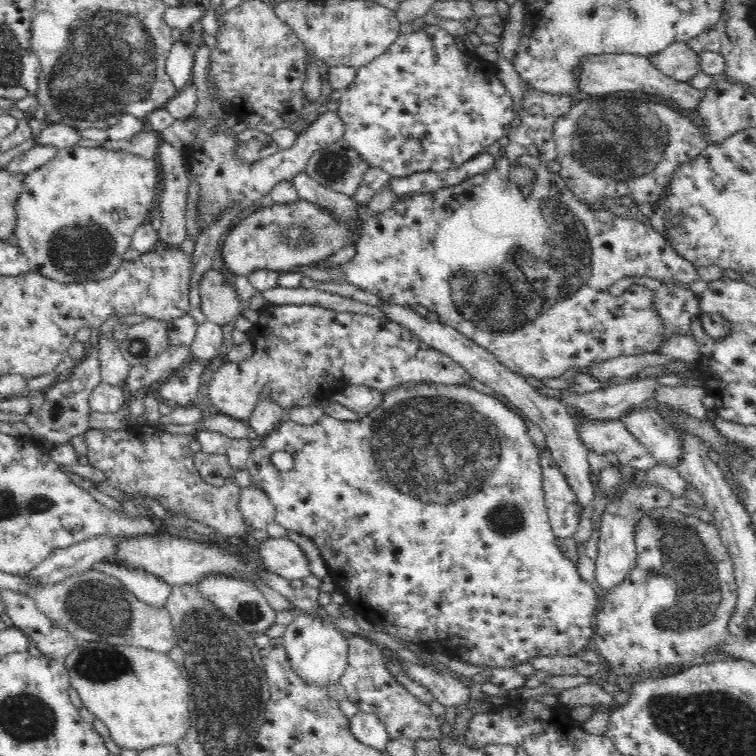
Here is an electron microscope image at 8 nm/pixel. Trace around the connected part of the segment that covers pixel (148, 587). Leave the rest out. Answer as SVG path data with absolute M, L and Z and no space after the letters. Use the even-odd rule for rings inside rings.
M114 559L94 562L92 569L117 578L140 602L156 609L165 607L173 588L153 574L121 566Z

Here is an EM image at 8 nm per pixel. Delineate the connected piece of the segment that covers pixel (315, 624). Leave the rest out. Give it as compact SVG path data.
M297 613L293 622L286 627L282 643L292 672L297 674L306 684L326 686L330 690L339 688L340 677L347 665L348 645L334 623L321 621L313 614Z

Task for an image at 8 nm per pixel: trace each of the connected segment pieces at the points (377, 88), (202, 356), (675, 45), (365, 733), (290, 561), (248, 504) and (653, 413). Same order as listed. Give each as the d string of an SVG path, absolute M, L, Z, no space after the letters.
M422 24L420 30L416 32L408 32L408 34L400 34L388 48L384 54L380 54L378 58L374 58L370 64L360 66L356 69L356 76L352 82L349 82L346 90L342 91L340 96L337 116L344 126L343 140L348 143L353 150L360 155L361 160L369 166L369 168L380 168L391 177L402 178L411 174L423 172L442 172L450 170L462 165L483 152L487 152L491 145L496 144L500 138L506 137L512 128L511 122L516 117L513 110L514 101L510 96L510 92L502 85L502 80L498 78L498 70L496 66L488 64L487 61L476 60L478 57L473 55L471 49L462 51L456 47L457 38L452 34L448 34L444 28L436 26L436 24Z
M206 320L196 327L196 334L189 351L192 357L208 363L217 356L222 341L222 325Z
M671 42L660 52L652 54L649 60L660 72L682 82L700 72L698 54L685 42Z
M358 711L352 718L349 718L348 728L358 742L379 751L384 752L390 740L384 724L375 714Z
M286 537L269 538L255 544L267 570L287 579L304 579L312 574L306 552Z
M248 486L241 490L239 508L250 528L264 529L275 523L276 508L267 493L258 486Z
M653 403L628 409L620 420L658 463L677 469L684 460L684 439L661 417Z

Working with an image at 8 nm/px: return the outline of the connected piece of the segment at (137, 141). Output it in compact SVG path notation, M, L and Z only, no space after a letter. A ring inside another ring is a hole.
M145 128L143 132L136 134L132 140L102 142L99 148L104 148L114 152L127 152L143 158L144 160L152 160L156 158L158 146L161 140L159 134Z

